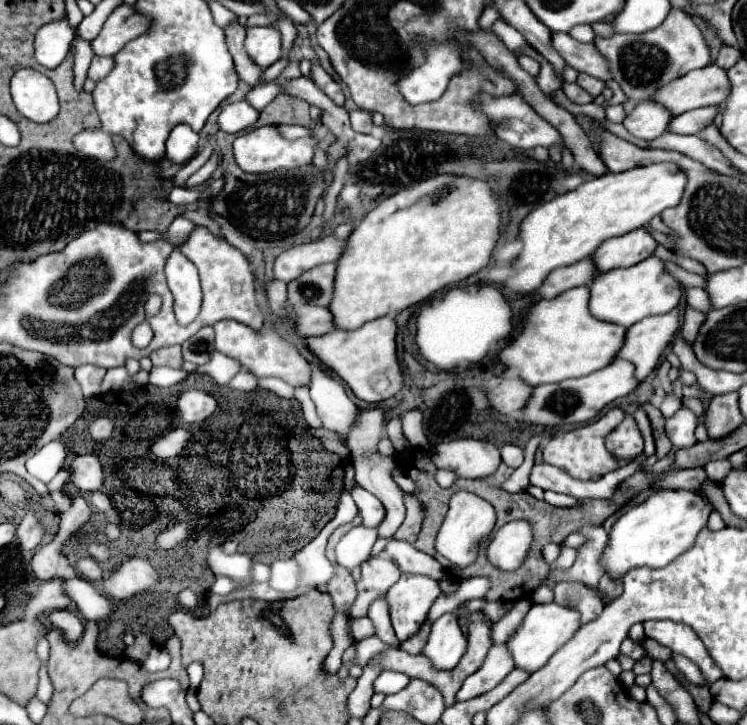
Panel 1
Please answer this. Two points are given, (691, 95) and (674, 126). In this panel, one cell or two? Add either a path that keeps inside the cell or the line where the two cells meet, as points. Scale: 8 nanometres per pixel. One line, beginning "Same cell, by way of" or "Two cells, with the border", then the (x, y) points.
Two cells, with the border (672, 117), (678, 116), (679, 114), (683, 114), (683, 112), (688, 112), (689, 110), (696, 110), (697, 108), (702, 108), (705, 106), (719, 107)

